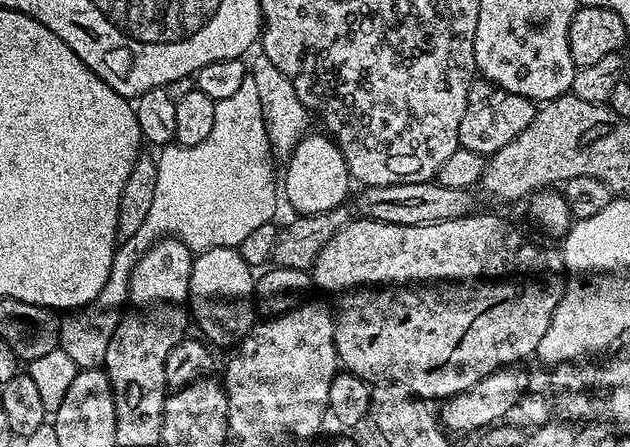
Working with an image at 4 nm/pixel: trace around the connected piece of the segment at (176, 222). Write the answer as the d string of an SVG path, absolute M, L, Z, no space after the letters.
M251 78L242 80L240 86L236 86L236 94L217 101L216 118L204 142L196 146L172 143L165 145L159 152L162 153L157 153L156 156L156 190L152 208L140 230L137 230L132 238L115 247L112 270L108 270L108 282L104 282L104 290L100 290L97 298L85 308L79 308L61 317L62 325L56 350L29 361L28 375L32 382L36 382L47 414L53 414L60 402L64 402L64 394L68 394L68 386L72 386L72 378L76 378L79 368L101 368L105 365L108 342L112 342L112 334L118 325L120 313L130 295L130 271L154 241L163 237L173 238L186 244L195 254L206 252L209 248L237 248L240 242L244 242L247 234L275 219L274 211L278 208L278 200L280 204L280 184L279 181L278 184L274 181L276 157L270 148L268 131L261 114L259 93Z

